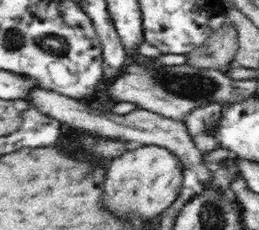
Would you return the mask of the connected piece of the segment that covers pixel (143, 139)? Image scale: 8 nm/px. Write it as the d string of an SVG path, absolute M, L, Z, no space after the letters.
M33 88L26 97L41 113L59 120L61 123L83 128L83 130L99 133L101 136L121 137L131 141L137 141L141 146L158 145L167 148L181 161L181 165L186 169L193 170L201 185L212 180L212 173L209 166L202 159L203 153L197 148L191 139L184 121L165 118L162 115L147 111L146 109L135 109L125 115L118 115L105 110L96 110L92 106L63 95L56 91L43 88Z

